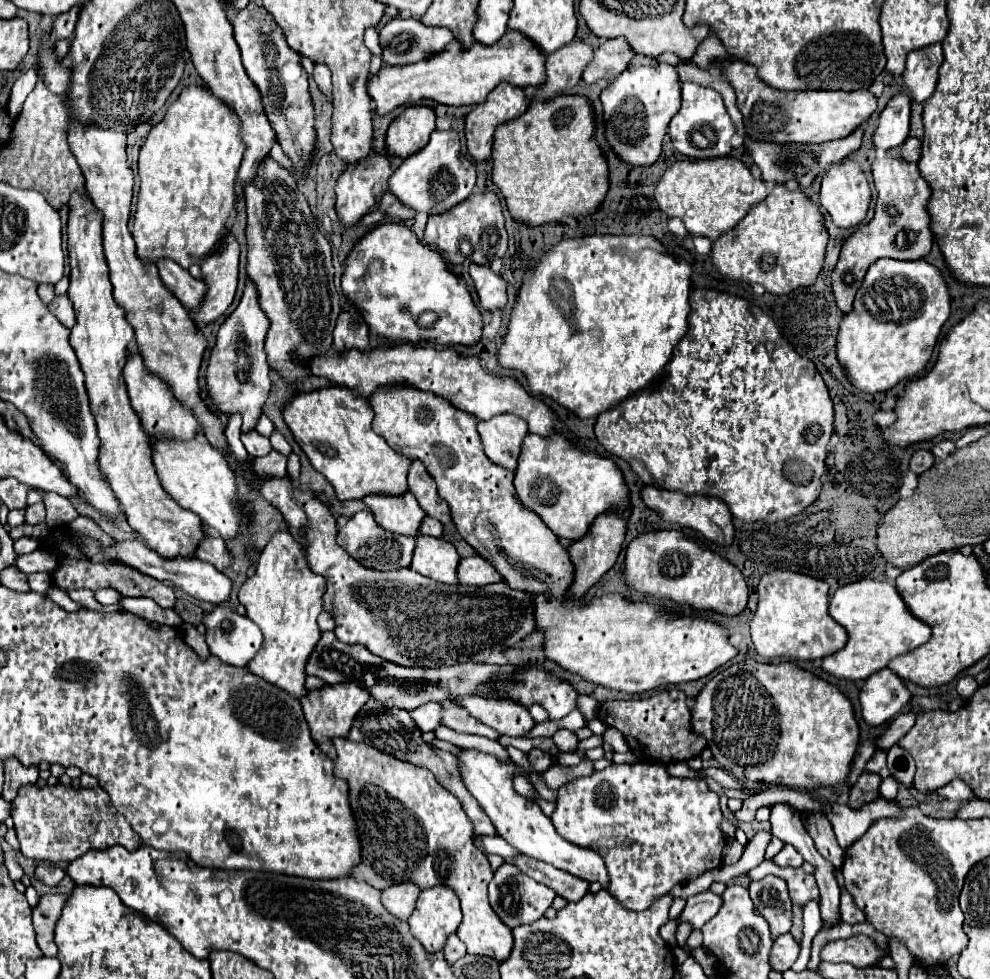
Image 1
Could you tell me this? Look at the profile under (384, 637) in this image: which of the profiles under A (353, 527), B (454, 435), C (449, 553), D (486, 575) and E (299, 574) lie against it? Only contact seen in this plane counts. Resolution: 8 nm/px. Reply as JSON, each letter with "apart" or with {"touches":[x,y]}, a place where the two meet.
{"A":{"touches":[362,564]},"B":{"touches":[530,595]},"C":{"touches":[432,578]},"D":{"touches":[479,585]},"E":{"touches":[315,572]}}

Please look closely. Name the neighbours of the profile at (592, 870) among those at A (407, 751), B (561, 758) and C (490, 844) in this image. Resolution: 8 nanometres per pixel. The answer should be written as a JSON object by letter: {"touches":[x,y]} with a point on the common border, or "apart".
{"A":{"touches":[473,795]},"B":"apart","C":{"touches":[508,842]}}

